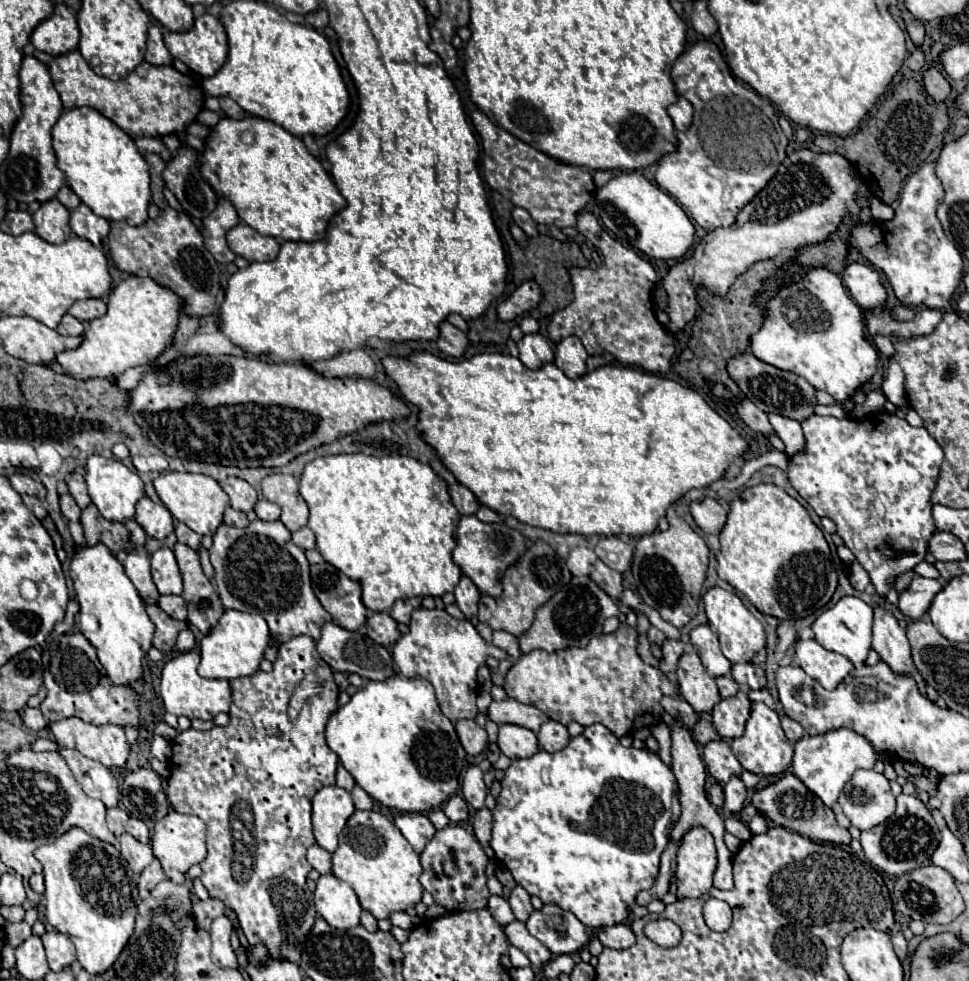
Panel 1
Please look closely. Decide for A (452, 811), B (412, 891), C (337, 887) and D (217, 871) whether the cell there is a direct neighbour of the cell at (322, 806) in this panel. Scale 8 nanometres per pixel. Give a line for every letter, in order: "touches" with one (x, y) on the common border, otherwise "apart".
A: apart
B: touches (343, 830)
C: apart
D: touches (311, 810)

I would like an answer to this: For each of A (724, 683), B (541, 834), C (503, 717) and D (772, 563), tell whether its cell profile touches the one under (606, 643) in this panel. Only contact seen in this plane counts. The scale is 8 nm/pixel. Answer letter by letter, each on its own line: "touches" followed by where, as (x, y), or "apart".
A: apart
B: touches (605, 727)
C: touches (530, 704)
D: apart

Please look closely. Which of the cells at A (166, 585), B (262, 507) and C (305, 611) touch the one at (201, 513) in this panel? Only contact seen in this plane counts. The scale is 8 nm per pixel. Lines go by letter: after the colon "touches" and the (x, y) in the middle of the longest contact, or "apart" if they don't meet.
A: apart
B: apart
C: touches (216, 529)

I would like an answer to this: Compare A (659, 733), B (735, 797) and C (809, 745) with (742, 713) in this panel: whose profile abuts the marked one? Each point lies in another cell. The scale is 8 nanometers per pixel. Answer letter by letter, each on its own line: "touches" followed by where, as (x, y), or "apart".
A: apart
B: apart
C: apart

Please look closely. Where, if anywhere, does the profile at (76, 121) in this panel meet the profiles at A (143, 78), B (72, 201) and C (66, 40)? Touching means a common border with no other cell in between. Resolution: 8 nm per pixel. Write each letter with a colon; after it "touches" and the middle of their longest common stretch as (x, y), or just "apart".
A: touches (105, 117)
B: touches (74, 192)
C: apart

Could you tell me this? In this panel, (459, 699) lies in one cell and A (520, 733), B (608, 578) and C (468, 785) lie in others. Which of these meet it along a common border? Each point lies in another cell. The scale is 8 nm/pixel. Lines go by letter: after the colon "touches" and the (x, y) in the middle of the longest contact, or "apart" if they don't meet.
A: apart
B: apart
C: apart

